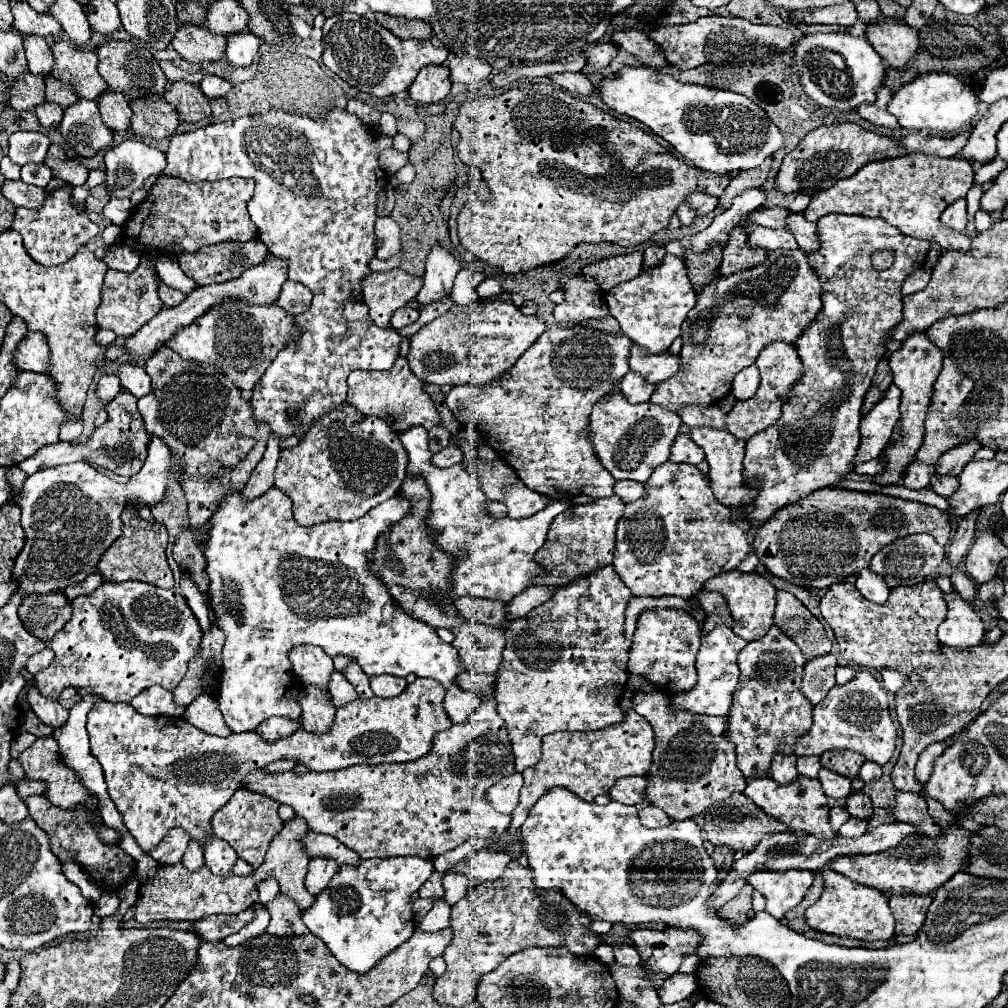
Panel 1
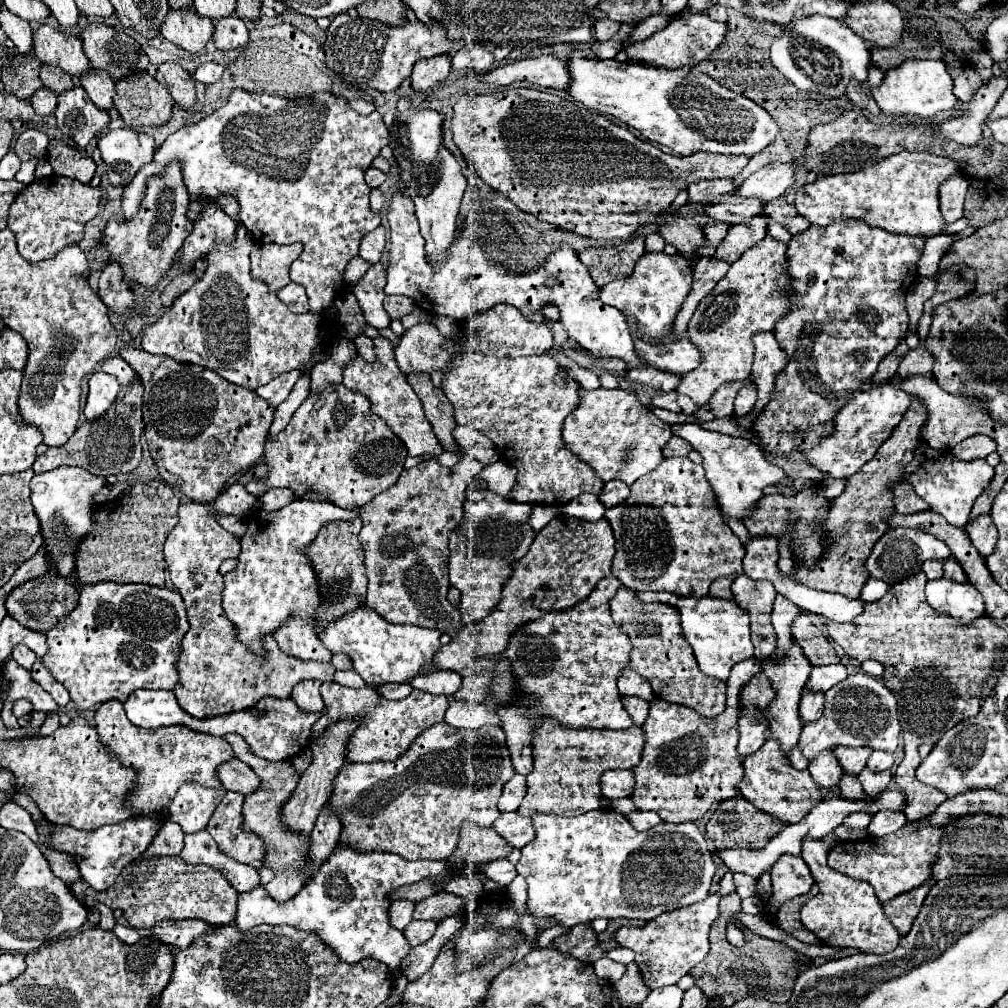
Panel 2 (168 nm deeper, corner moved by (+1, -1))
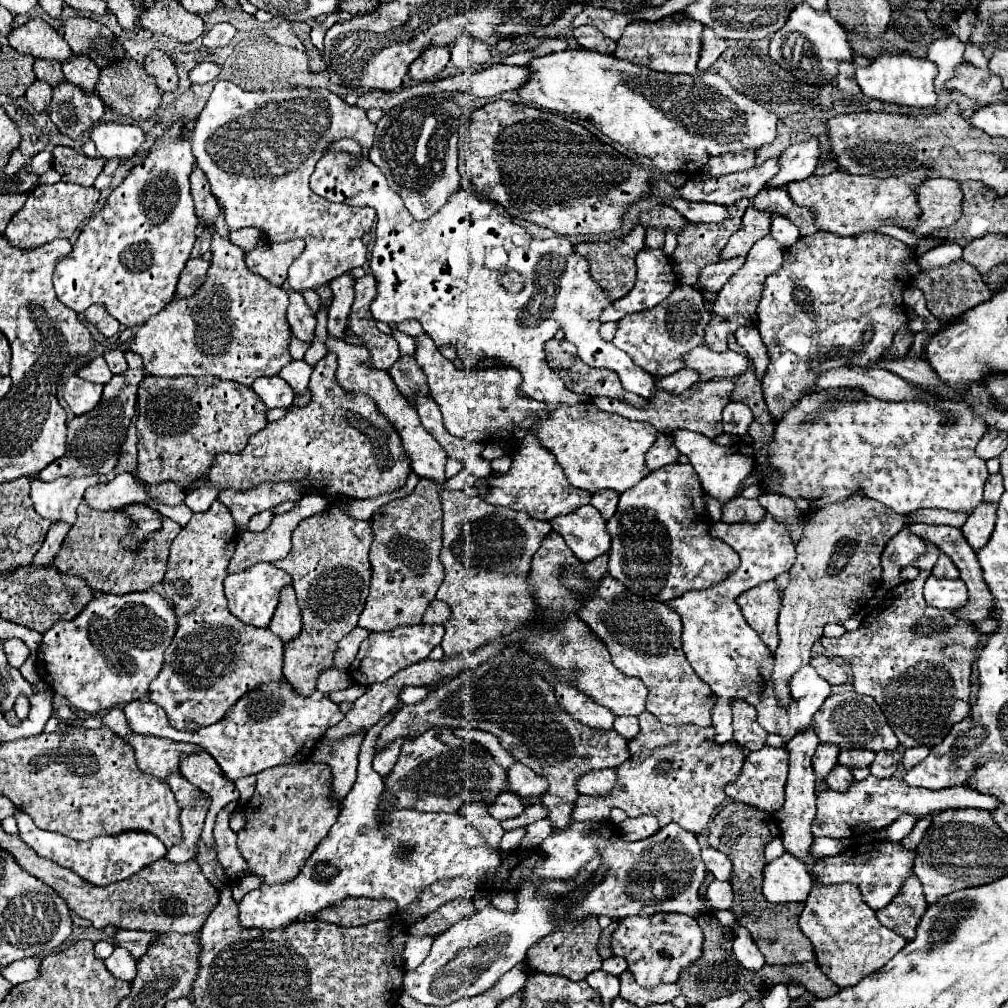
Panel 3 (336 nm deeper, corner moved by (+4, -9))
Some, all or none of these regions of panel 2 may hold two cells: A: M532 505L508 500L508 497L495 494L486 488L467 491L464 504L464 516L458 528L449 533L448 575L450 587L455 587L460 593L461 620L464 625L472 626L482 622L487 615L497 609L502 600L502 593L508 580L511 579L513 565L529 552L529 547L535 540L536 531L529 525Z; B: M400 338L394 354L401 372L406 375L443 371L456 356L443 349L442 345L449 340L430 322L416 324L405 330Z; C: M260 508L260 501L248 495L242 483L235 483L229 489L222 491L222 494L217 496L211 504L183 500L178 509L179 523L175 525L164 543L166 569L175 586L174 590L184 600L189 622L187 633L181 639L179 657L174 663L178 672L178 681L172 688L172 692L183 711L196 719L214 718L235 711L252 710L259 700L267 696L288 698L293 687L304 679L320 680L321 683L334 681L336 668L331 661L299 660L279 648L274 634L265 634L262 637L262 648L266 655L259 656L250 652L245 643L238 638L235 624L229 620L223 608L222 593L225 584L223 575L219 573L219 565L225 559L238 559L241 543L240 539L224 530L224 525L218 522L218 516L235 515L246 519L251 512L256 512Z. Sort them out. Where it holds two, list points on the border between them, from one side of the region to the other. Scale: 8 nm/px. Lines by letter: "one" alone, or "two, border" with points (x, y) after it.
A: one
B: one
C: one

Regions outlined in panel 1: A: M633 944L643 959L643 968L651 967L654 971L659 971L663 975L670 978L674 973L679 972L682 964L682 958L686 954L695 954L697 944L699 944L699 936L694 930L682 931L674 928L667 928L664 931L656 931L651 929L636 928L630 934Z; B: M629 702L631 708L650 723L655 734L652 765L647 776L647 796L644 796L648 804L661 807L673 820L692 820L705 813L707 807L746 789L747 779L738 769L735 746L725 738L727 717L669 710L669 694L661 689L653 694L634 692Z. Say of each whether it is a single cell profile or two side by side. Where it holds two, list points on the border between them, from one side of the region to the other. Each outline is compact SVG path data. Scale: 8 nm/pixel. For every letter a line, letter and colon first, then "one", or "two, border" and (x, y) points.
A: one
B: one

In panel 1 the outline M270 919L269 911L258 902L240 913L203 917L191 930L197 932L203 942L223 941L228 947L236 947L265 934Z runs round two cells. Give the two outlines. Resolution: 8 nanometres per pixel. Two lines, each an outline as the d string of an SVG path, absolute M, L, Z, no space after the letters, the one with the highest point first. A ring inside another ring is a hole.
M260 902L255 903L256 917L252 920L251 923L248 923L240 929L238 933L233 933L233 935L228 935L223 939L223 942L228 947L236 947L243 945L243 943L248 942L252 938L258 937L258 935L265 934L265 931L270 922L269 911L265 909L265 906L262 906Z
M248 906L245 911L232 915L212 915L197 920L191 927L203 938L203 942L223 941L228 935L238 933L246 924L251 923L256 917L255 906Z

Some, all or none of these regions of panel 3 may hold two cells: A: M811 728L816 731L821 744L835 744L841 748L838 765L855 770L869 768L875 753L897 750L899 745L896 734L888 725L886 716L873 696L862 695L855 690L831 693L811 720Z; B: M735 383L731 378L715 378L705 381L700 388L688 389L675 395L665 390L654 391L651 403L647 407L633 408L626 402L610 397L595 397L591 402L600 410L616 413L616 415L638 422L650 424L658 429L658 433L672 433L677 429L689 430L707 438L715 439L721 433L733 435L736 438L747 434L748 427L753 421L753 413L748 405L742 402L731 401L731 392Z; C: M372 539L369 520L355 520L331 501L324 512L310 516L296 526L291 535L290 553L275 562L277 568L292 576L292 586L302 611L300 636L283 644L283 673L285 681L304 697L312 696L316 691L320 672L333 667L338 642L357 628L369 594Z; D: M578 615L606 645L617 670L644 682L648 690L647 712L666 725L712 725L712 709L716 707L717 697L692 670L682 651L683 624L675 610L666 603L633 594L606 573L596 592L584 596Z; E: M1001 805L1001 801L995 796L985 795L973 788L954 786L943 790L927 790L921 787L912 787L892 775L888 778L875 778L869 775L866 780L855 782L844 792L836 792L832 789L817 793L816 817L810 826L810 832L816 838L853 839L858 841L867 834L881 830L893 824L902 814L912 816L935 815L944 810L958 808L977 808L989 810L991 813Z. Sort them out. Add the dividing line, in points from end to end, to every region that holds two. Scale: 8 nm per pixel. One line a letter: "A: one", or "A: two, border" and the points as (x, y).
A: two, border (841, 750), (844, 748), (865, 748), (874, 753)
B: two, border (730, 401), (721, 411), (723, 432)
C: one
D: one
E: one

